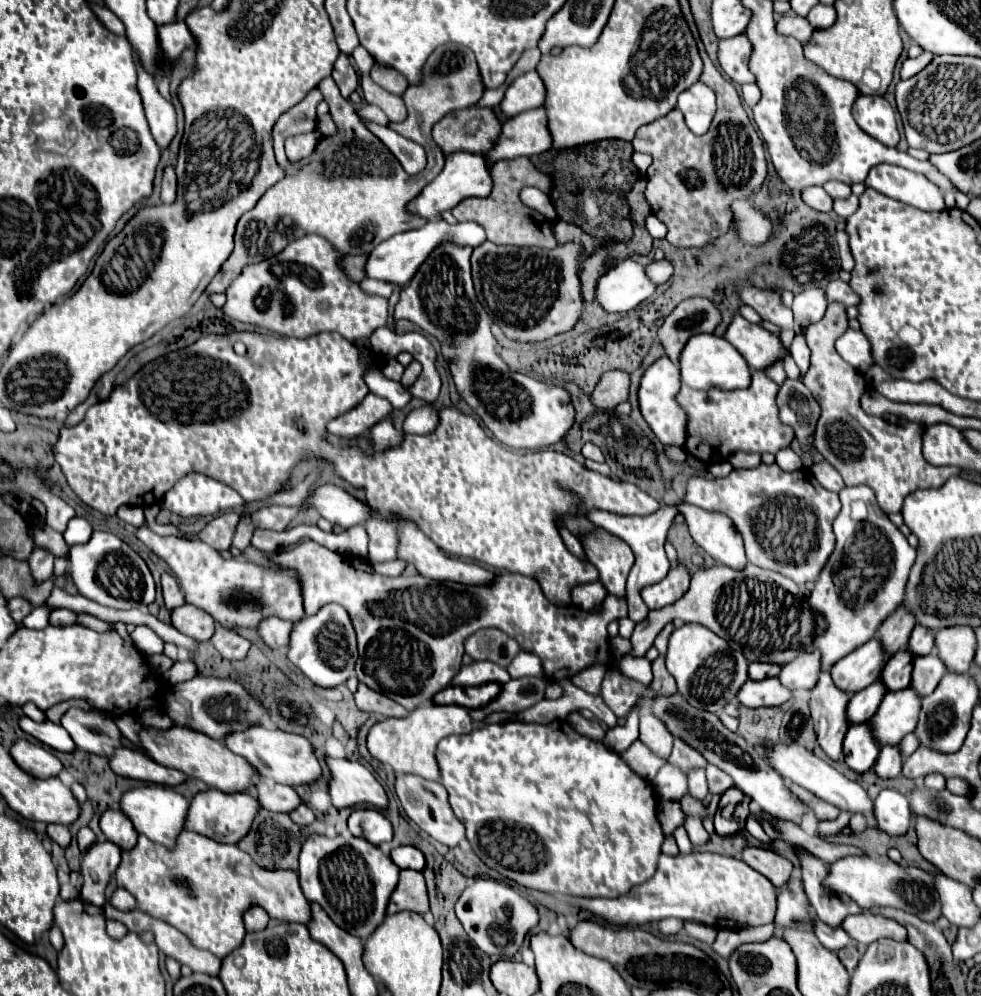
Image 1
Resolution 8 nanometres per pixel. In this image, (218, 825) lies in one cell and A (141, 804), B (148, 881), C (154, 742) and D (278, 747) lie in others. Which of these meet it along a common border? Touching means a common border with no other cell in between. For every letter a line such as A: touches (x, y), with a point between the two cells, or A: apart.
A: touches (187, 815)
B: touches (210, 838)
C: touches (229, 792)
D: apart

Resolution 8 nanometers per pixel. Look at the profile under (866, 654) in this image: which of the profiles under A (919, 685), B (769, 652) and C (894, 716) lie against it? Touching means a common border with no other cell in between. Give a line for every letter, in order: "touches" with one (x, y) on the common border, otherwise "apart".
A: apart
B: touches (851, 651)
C: apart

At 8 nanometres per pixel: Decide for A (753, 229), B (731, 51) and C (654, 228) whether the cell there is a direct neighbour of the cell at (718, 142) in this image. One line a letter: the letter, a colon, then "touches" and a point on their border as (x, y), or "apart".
A: touches (731, 204)
B: touches (728, 78)
C: touches (661, 221)

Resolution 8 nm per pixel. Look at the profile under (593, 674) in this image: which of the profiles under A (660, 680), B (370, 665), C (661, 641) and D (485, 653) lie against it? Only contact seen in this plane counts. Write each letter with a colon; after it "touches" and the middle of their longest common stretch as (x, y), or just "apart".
A: apart
B: touches (580, 671)
C: apart
D: apart

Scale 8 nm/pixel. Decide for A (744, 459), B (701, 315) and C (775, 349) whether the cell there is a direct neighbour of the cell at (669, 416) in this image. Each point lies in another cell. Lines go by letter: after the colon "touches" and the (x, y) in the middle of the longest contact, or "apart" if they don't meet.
A: apart
B: touches (671, 360)
C: apart

